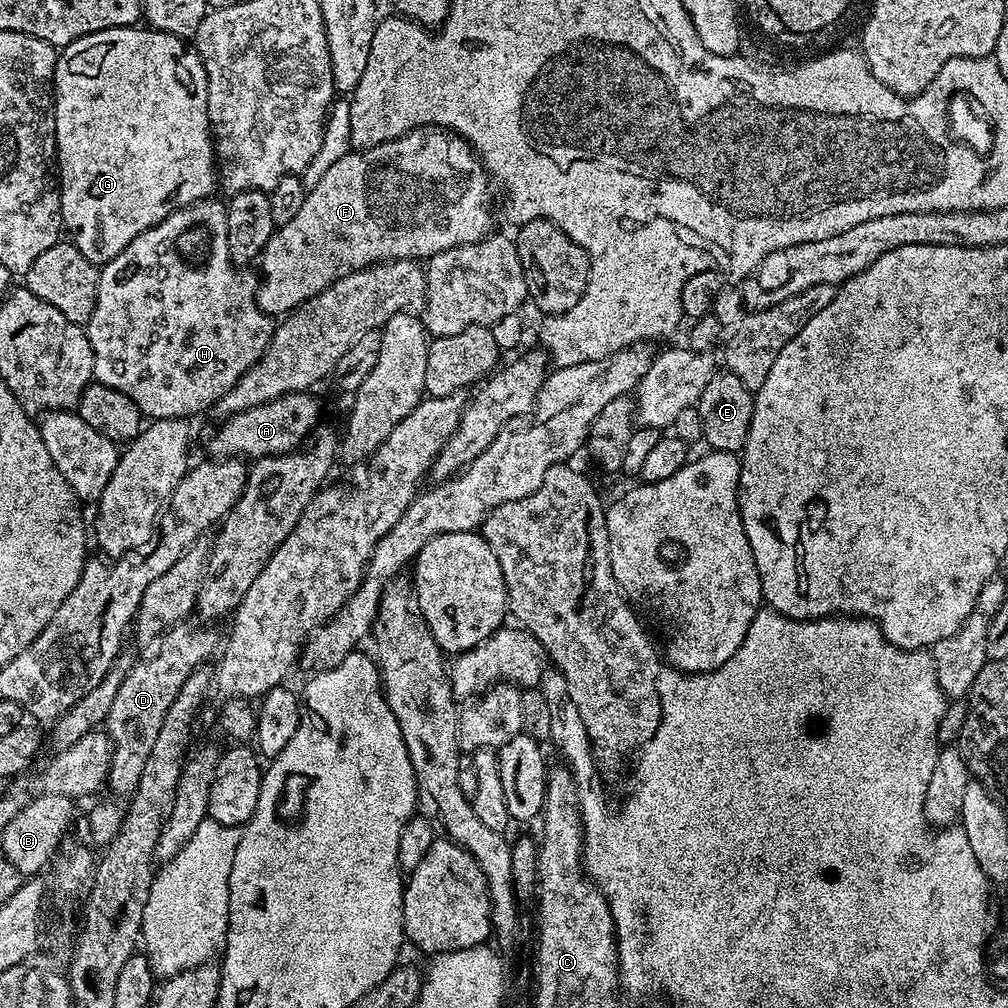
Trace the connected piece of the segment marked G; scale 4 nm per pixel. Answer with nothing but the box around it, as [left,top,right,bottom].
[54,26,218,266]

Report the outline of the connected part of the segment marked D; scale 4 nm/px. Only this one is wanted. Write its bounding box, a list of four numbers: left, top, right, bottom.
[106,622,218,798]

